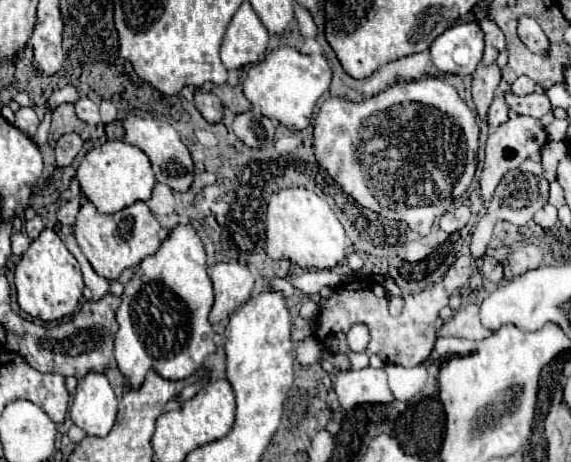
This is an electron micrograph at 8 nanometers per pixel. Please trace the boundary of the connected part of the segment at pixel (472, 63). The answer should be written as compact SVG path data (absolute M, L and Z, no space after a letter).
M476 22L454 24L430 44L434 66L446 74L472 74L482 60L482 52L484 34Z

